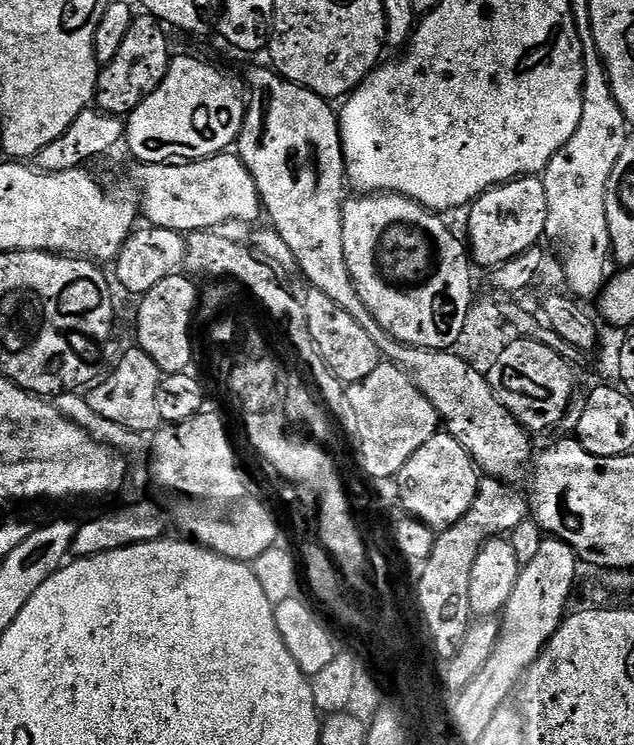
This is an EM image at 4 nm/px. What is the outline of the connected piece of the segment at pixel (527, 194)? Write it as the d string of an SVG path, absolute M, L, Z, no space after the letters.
M521 176L518 180L483 192L472 201L468 214L466 244L473 265L480 267L481 264L487 270L498 269L541 243L548 217L546 186L540 176Z

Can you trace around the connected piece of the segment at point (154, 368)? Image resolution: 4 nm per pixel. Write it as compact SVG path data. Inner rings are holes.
M132 346L132 349L121 358L116 369L106 376L87 389L90 410L106 418L106 422L118 422L118 426L126 426L126 430L131 432L155 433L162 424L158 414L158 388L162 379L158 362L154 362L154 358L146 354L146 350Z

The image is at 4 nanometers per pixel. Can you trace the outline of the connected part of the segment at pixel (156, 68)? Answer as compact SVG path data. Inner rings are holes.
M140 14L133 19L130 31L122 41L122 50L118 50L114 62L101 67L94 97L99 111L121 118L127 117L158 87L162 78L166 78L168 65L172 63L174 55L173 49L168 49L167 34L169 35L154 16Z

